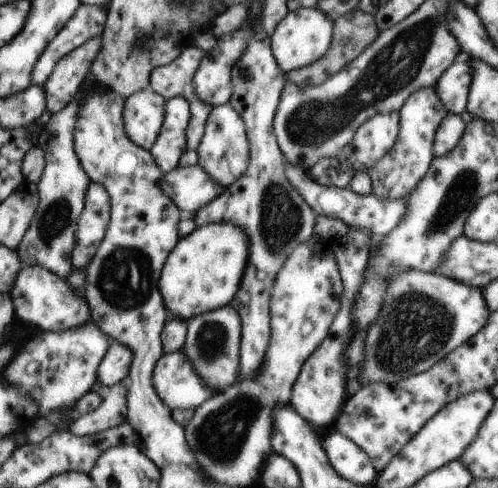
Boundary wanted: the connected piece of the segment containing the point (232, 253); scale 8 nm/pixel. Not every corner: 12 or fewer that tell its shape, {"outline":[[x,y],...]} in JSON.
{"outline":[[229,222],[195,228],[158,281],[183,321],[231,303],[248,260]]}

